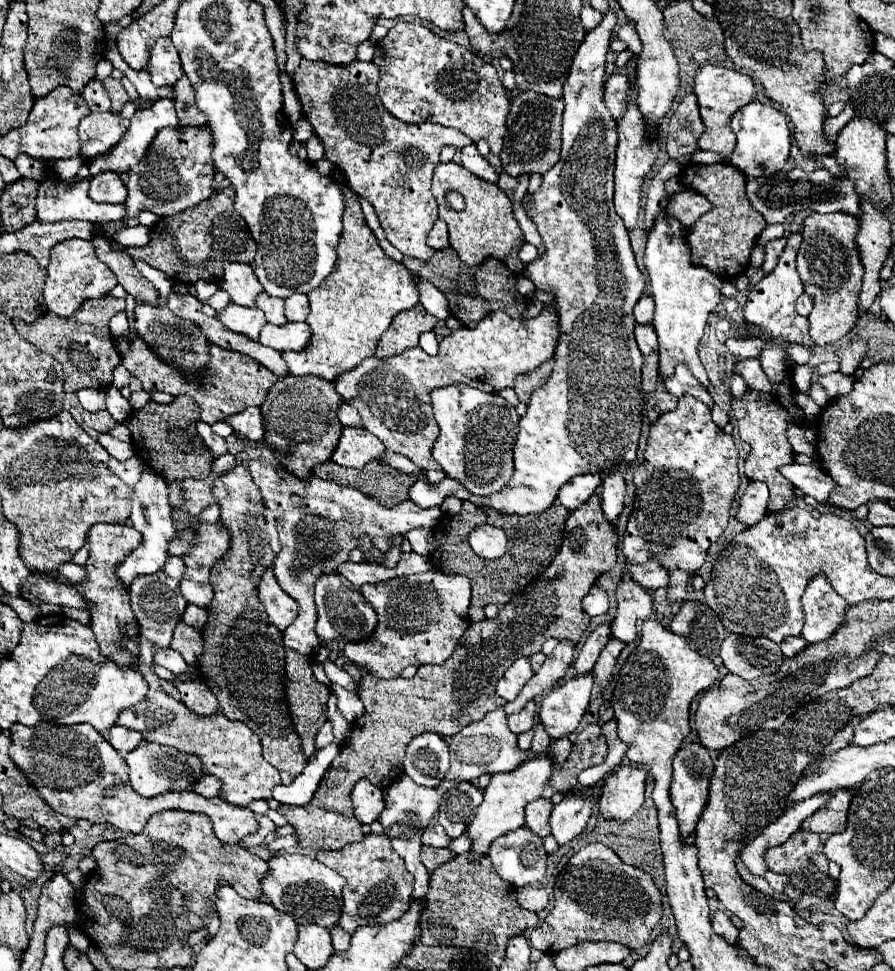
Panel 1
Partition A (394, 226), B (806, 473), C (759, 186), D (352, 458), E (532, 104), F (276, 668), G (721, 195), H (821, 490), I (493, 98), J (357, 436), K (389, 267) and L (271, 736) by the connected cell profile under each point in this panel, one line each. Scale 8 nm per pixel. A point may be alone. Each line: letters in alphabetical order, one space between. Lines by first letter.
A
B H
C
D J
E
F L
G
I
K

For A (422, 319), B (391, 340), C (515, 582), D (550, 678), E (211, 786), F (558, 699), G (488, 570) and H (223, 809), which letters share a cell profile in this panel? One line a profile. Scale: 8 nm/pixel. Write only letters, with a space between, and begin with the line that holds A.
A B
C G
D
E
F
H

